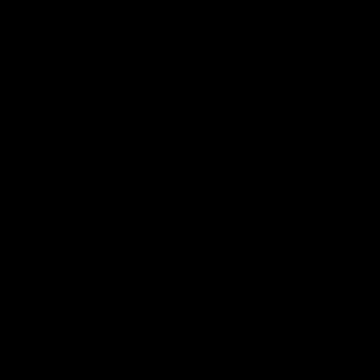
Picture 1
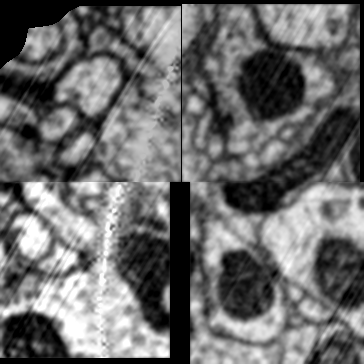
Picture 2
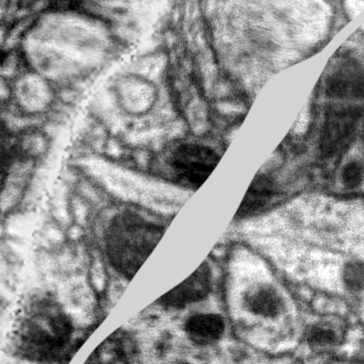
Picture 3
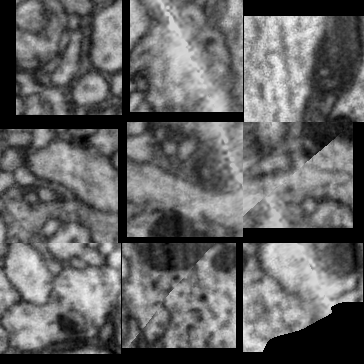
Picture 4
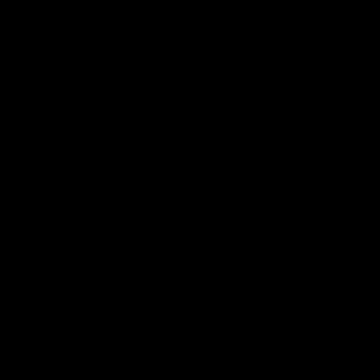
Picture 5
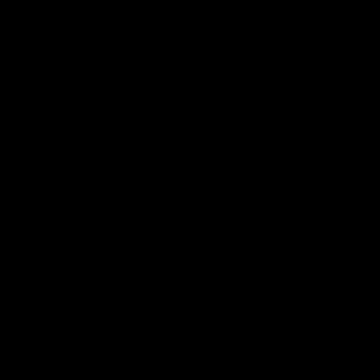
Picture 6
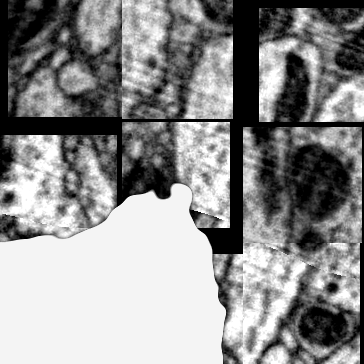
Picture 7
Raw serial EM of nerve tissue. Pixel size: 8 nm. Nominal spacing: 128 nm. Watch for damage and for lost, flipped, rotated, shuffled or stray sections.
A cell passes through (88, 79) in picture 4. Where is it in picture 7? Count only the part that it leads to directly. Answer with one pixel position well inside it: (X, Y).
(78, 77)

